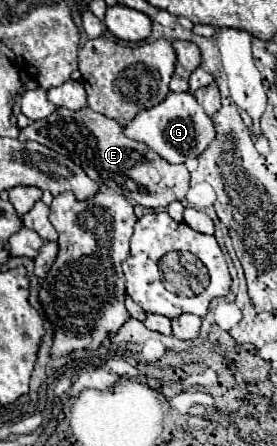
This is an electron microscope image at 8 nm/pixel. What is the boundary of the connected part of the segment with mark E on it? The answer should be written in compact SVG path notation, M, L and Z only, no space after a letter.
M88 106L76 112L56 108L52 116L22 128L18 140L36 140L54 152L68 156L72 162L80 164L92 180L146 208L166 208L174 200L182 202L188 194L190 172L184 164L168 164L166 160L160 160L160 156L156 156L156 152L152 152L146 144L128 140L128 136L120 132L120 122L106 118Z

